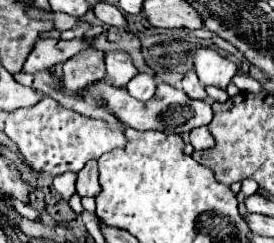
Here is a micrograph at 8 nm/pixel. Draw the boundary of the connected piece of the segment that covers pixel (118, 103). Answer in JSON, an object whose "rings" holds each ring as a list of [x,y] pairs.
{"rings":[[[98,82],[84,90],[82,98],[106,98],[106,108],[116,114],[126,126],[136,130],[162,130],[162,132],[174,132],[174,134],[188,134],[190,130],[210,124],[212,120],[212,104],[206,100],[194,100],[188,98],[186,92],[170,86],[170,84],[158,84],[156,94],[148,102],[140,102],[128,94],[126,88],[116,88],[106,82]]]}

